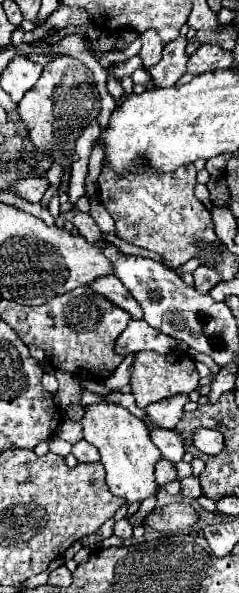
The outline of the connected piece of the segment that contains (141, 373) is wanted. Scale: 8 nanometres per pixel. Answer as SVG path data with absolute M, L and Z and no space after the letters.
M138 352L132 366L130 366L130 388L136 398L138 408L146 408L152 402L158 402L162 398L174 396L174 394L190 394L198 386L198 370L194 366L194 360L186 352L176 354L166 354L160 356L156 352Z

